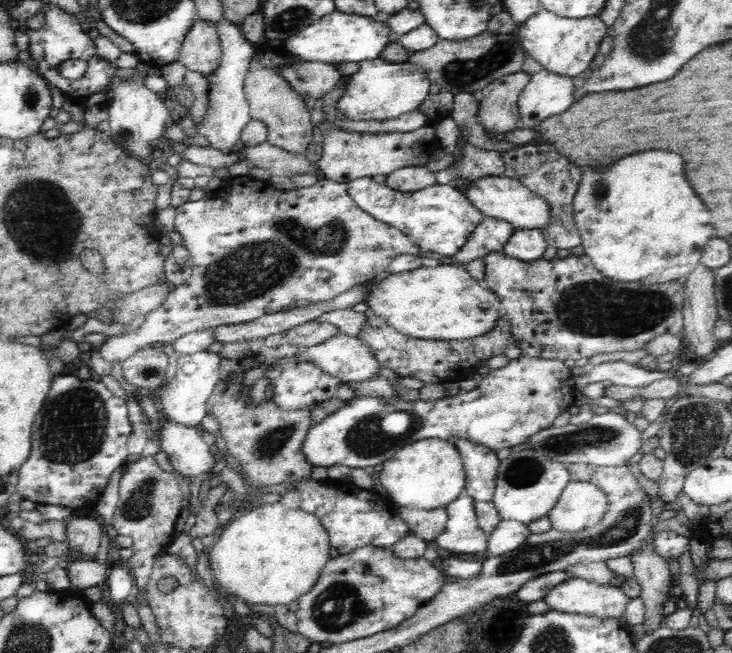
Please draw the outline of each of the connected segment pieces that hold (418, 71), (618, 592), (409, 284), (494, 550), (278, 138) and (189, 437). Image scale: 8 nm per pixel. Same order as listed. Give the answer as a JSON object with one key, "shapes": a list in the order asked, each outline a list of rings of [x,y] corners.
{"shapes":[[[[380,57],[359,62],[359,70],[350,76],[345,91],[337,101],[336,108],[352,120],[388,120],[412,112],[430,94],[431,85],[422,67],[408,61],[391,63]]],[[[572,577],[555,586],[544,598],[550,610],[573,615],[595,616],[624,622],[624,610],[630,598],[621,588],[600,586]]],[[[423,265],[411,271],[375,279],[364,302],[394,330],[417,339],[466,340],[482,336],[505,315],[497,292],[482,287],[465,266]]],[[[501,521],[498,527],[488,535],[486,557],[495,557],[516,550],[531,532],[523,523]]],[[[260,56],[252,58],[243,83],[252,119],[262,121],[268,130],[266,141],[294,155],[305,156],[306,148],[312,142],[312,122],[303,97],[277,74],[275,68],[264,67]]],[[[166,420],[158,432],[158,442],[172,468],[183,476],[200,476],[212,472],[218,466],[210,452],[211,446],[204,442],[200,432],[191,425]]]]}

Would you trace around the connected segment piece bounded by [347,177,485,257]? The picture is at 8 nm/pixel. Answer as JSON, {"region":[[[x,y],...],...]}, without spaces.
{"region":[[[362,177],[348,183],[347,192],[364,212],[376,217],[376,220],[399,228],[424,251],[447,257],[462,248],[485,217],[483,212],[465,198],[459,188],[448,184],[434,184],[415,192],[399,192],[384,183],[374,182],[372,177]]]}

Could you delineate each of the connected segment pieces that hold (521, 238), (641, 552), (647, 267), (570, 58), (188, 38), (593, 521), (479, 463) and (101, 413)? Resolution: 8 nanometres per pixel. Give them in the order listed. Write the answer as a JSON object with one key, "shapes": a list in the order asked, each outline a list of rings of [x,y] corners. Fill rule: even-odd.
{"shapes":[[[[516,229],[504,244],[503,252],[508,258],[531,263],[543,258],[547,246],[547,240],[540,229]]],[[[650,544],[644,549],[638,549],[631,557],[633,562],[633,578],[640,585],[640,599],[644,603],[644,620],[642,627],[645,633],[650,634],[660,628],[663,620],[662,609],[667,592],[671,585],[668,561],[660,557]]],[[[634,152],[608,168],[586,170],[573,198],[573,219],[581,234],[584,255],[608,278],[660,284],[687,276],[700,263],[704,245],[714,232],[712,212],[696,196],[684,174],[684,160],[674,152]]],[[[540,6],[535,15],[532,15],[522,26],[517,27],[515,34],[525,53],[538,61],[544,70],[574,78],[589,68],[594,56],[599,54],[600,45],[607,36],[608,30],[610,28],[599,16],[567,19],[553,15]]],[[[197,17],[193,21],[192,26],[188,29],[188,32],[185,33],[185,40],[181,48],[181,52],[177,60],[179,60],[187,70],[195,70],[196,72],[201,72],[208,80],[208,98],[209,98],[209,88],[211,87],[211,76],[213,75],[213,70],[218,66],[220,57],[222,55],[221,41],[218,34],[216,25],[214,21],[204,20],[200,17]]],[[[571,480],[561,492],[556,506],[548,512],[552,529],[570,534],[596,526],[606,514],[610,499],[608,494],[590,481]]],[[[452,437],[450,440],[462,456],[466,475],[464,493],[476,501],[492,501],[501,462],[497,452],[464,437]]],[[[54,376],[50,393],[35,417],[30,456],[20,466],[16,490],[22,498],[37,505],[94,510],[110,475],[116,468],[125,467],[129,456],[128,436],[133,428],[126,403],[101,381]],[[40,488],[46,488],[46,492],[40,492]]]]}

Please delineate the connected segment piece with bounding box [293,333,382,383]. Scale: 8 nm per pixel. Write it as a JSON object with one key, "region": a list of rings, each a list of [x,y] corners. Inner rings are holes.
{"region":[[[340,333],[320,344],[316,343],[309,347],[299,348],[293,358],[298,362],[300,360],[311,362],[326,374],[338,377],[341,383],[370,380],[374,375],[378,375],[377,371],[382,367],[379,366],[379,362],[373,357],[369,348],[358,337]]]}

